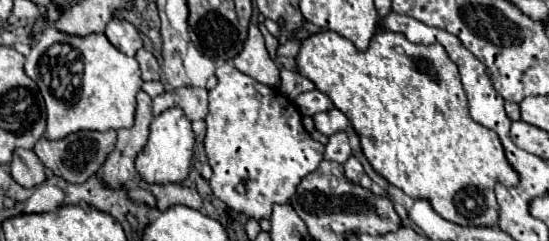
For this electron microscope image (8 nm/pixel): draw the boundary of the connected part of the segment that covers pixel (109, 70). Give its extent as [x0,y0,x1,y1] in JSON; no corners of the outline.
[25,31,143,141]

